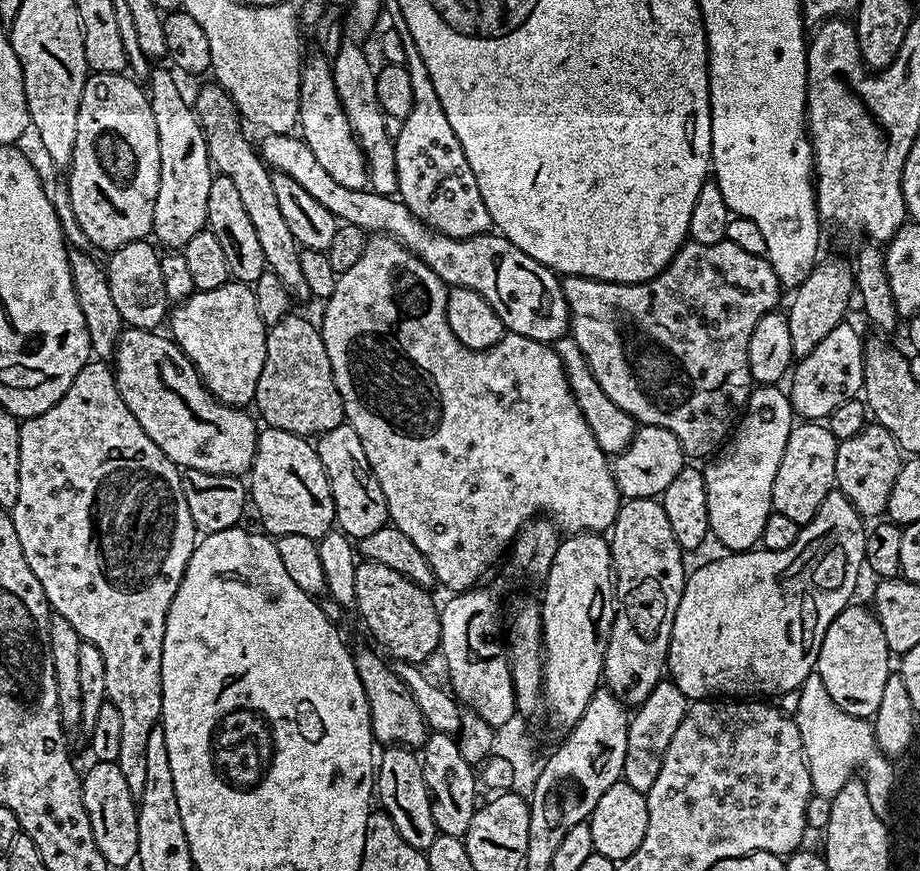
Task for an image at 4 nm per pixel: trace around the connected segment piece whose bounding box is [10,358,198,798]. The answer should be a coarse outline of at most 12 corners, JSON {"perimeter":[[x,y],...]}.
{"perimeter":[[89,359],[20,426],[26,566],[106,662],[137,798],[181,469]]}

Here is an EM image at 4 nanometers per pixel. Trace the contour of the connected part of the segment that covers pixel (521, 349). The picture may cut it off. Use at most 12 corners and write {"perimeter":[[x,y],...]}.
{"perimeter":[[376,234],[318,327],[449,593],[622,497],[555,347],[470,350]]}

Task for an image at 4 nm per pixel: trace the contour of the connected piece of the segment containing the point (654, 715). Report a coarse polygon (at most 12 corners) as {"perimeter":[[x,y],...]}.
{"perimeter":[[665,678],[631,713],[623,783],[645,794],[689,703]]}

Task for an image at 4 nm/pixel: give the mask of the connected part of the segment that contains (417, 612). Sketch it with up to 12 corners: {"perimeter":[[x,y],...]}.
{"perimeter":[[364,560],[355,611],[393,661],[440,647],[429,589]]}

